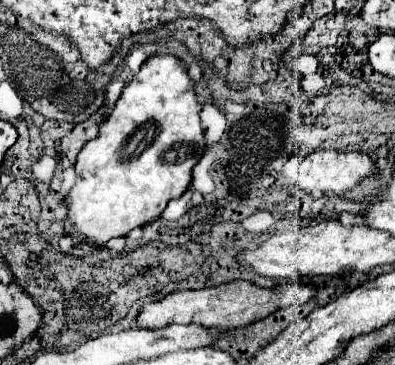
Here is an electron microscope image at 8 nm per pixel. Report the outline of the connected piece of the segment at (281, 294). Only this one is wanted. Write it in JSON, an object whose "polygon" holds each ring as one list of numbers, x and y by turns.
{"polygon":[[236,280,232,284,222,284,218,288,204,290,180,290,164,296,162,300,148,302,142,306,136,326,148,330,160,330,170,324,200,324,208,330,234,330,258,322,272,314,276,308,286,308,294,304,304,304,314,296,310,284,288,284,276,288,260,288,256,284]]}

